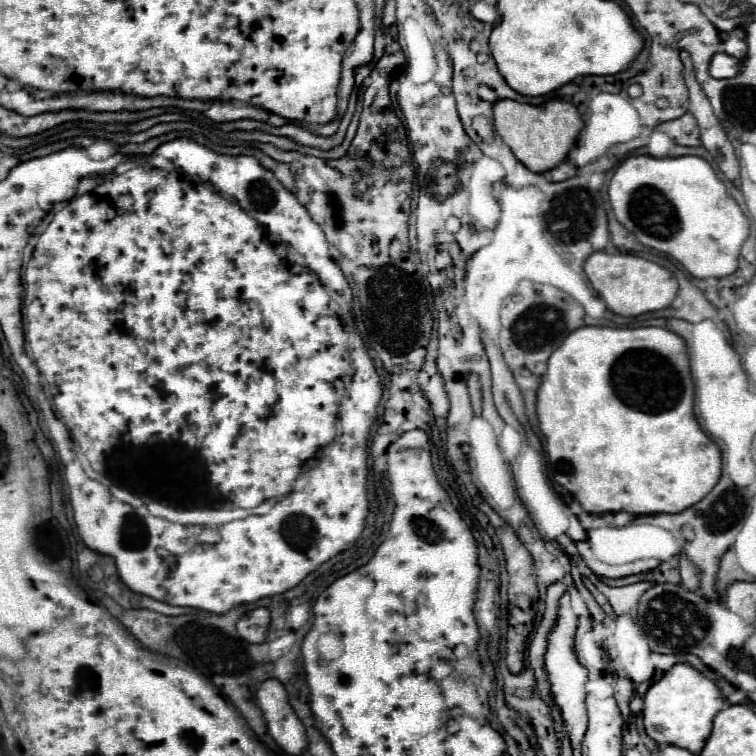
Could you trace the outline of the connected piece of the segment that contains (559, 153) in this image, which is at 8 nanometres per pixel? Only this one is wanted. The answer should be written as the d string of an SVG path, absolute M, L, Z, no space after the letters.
M507 98L497 100L493 104L493 120L501 140L513 150L517 160L523 162L531 172L545 172L561 164L567 158L577 134L583 128L581 114L565 98L553 98L541 106L531 106Z

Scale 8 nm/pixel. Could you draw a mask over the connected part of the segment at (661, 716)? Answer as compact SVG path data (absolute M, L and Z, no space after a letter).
M675 664L671 672L665 672L649 686L647 694L643 696L641 713L647 736L657 744L673 744L689 750L691 754L699 754L711 734L715 714L725 706L729 704L715 682L705 678L689 664Z

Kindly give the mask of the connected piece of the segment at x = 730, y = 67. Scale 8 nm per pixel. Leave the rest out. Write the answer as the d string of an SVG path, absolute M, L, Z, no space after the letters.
M715 54L709 64L709 74L713 78L731 78L739 72L739 68L741 68L741 60L729 54Z

